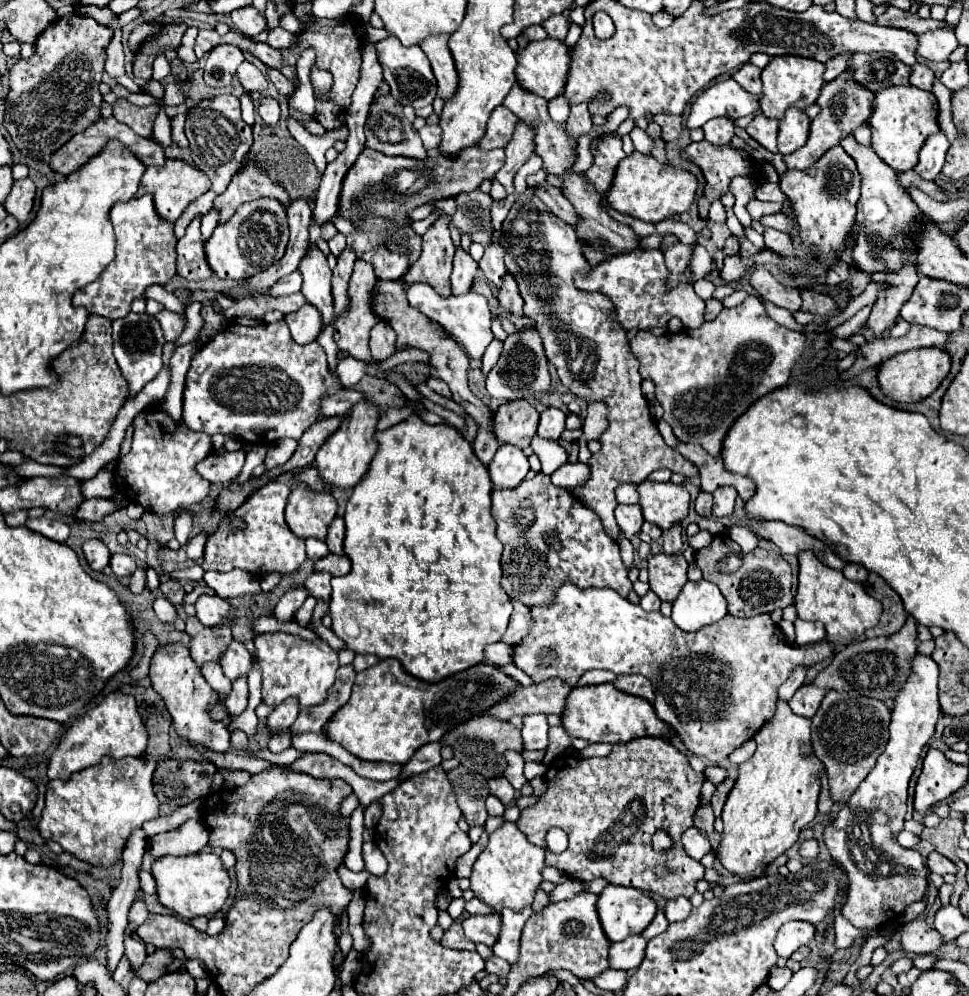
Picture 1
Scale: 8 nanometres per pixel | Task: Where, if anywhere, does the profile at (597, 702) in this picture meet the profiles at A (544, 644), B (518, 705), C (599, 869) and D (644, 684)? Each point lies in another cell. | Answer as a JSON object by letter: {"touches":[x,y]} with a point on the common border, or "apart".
{"A":{"touches":[663,720]},"B":{"touches":[566,701]},"C":{"touches":[641,737]},"D":{"touches":[631,693]}}

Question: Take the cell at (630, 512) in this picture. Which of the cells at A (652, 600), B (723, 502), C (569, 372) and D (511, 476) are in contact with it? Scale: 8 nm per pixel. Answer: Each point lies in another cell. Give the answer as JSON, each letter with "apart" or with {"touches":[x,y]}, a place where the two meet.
{"A":"apart","B":"apart","C":{"touches":[615,518]},"D":"apart"}

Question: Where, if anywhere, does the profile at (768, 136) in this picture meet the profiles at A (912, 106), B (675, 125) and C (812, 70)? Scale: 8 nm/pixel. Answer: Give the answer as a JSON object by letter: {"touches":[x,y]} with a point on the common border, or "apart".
{"A":"apart","B":"apart","C":{"touches":[769,117]}}

